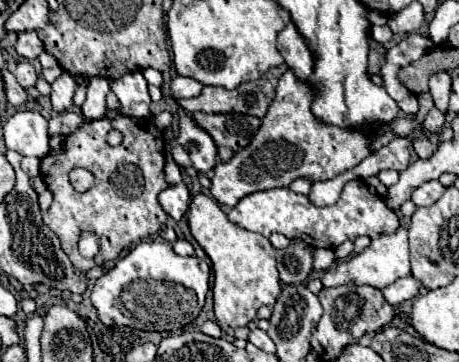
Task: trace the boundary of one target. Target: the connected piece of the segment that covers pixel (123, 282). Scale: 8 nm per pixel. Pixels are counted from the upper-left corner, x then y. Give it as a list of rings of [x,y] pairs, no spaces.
[[[139,242],[127,256],[117,260],[117,264],[105,272],[91,290],[91,302],[97,310],[99,320],[113,320],[117,326],[129,326],[135,330],[157,330],[175,332],[193,322],[209,292],[209,264],[197,256],[177,256],[169,242]]]

